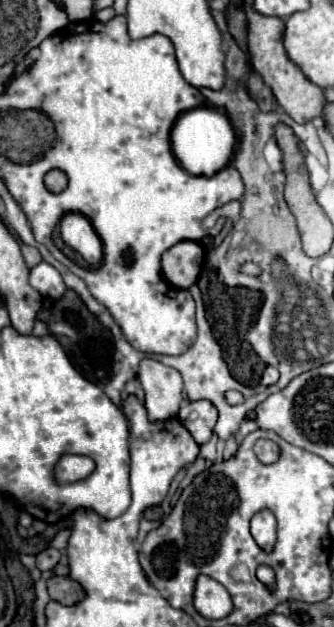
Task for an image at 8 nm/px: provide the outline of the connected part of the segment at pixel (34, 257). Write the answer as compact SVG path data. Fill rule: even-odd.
M22 245L22 255L24 255L24 261L26 261L26 265L28 265L30 269L32 269L32 267L36 267L36 265L42 261L40 253L38 253L36 249L28 247L28 245Z

